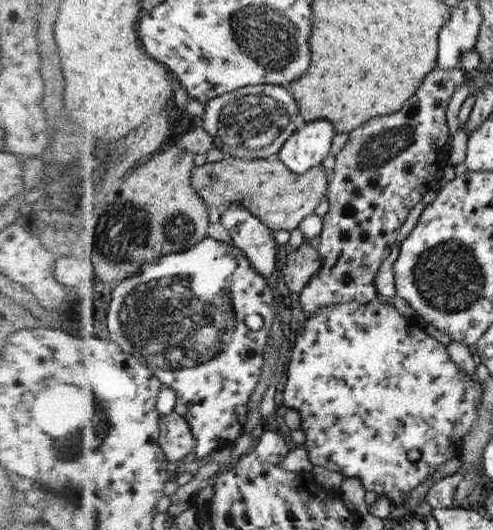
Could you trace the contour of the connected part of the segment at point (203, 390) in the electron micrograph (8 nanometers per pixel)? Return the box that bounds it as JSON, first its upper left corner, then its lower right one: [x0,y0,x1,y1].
[108,236,276,459]

